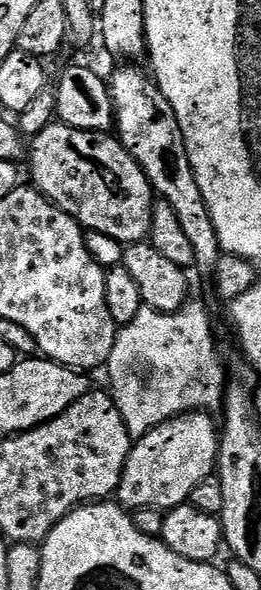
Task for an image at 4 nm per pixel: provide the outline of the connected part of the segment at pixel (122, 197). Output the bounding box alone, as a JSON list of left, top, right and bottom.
[30,124,154,244]

